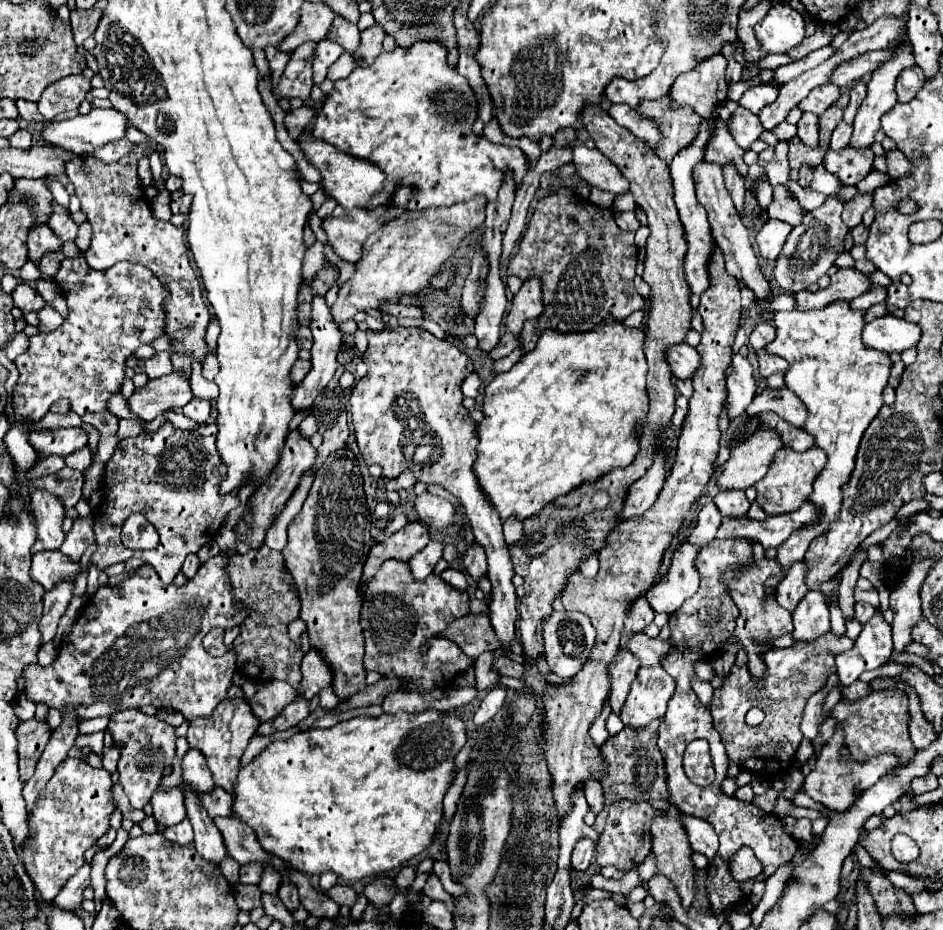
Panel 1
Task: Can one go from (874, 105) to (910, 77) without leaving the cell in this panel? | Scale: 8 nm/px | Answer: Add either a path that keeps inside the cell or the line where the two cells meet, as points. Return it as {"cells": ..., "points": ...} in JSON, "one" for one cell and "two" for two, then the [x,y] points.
{"cells":"two","points":[[898,103],[898,96],[896,91],[897,78],[905,68],[908,68],[909,66],[914,66],[916,63]]}

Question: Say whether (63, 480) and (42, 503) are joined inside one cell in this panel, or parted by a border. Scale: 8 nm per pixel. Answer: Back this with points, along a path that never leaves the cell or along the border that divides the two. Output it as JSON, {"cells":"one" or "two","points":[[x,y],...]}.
{"cells":"two","points":[[31,492],[34,489],[45,489],[48,493],[53,493],[54,497],[61,498],[62,505],[65,505],[66,509]]}

